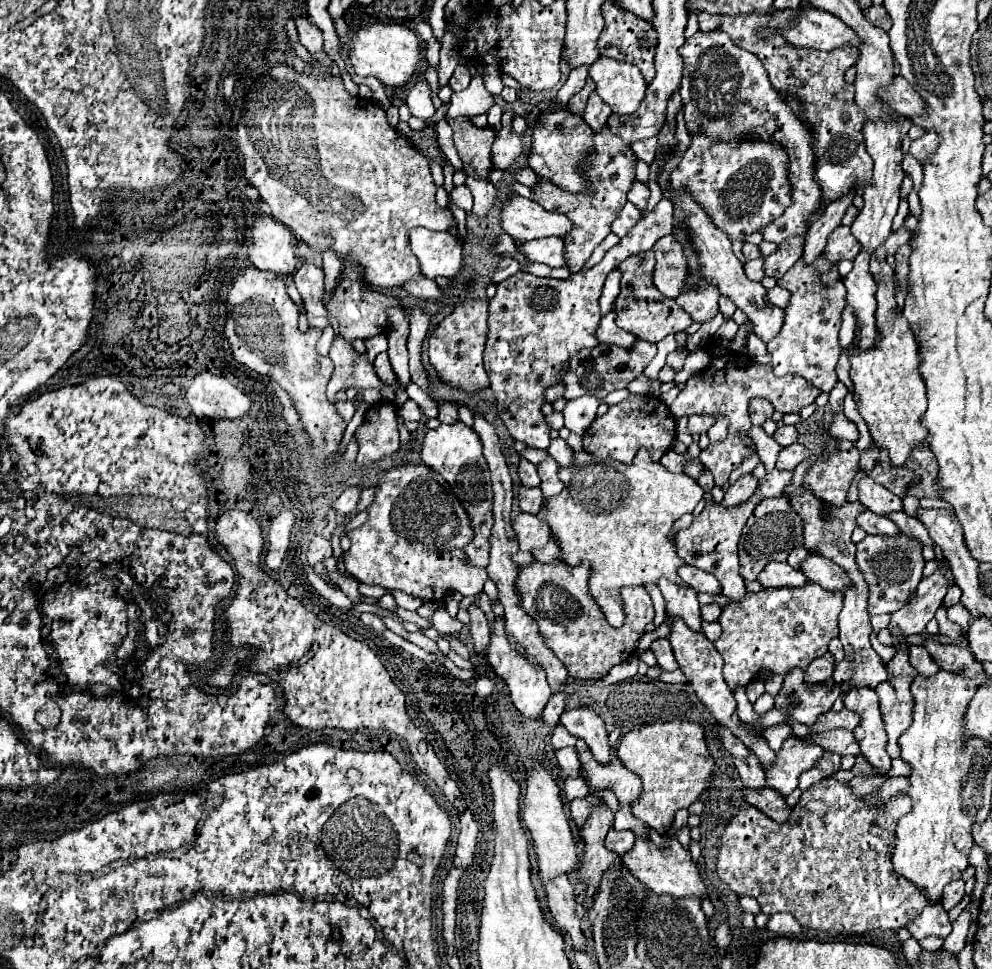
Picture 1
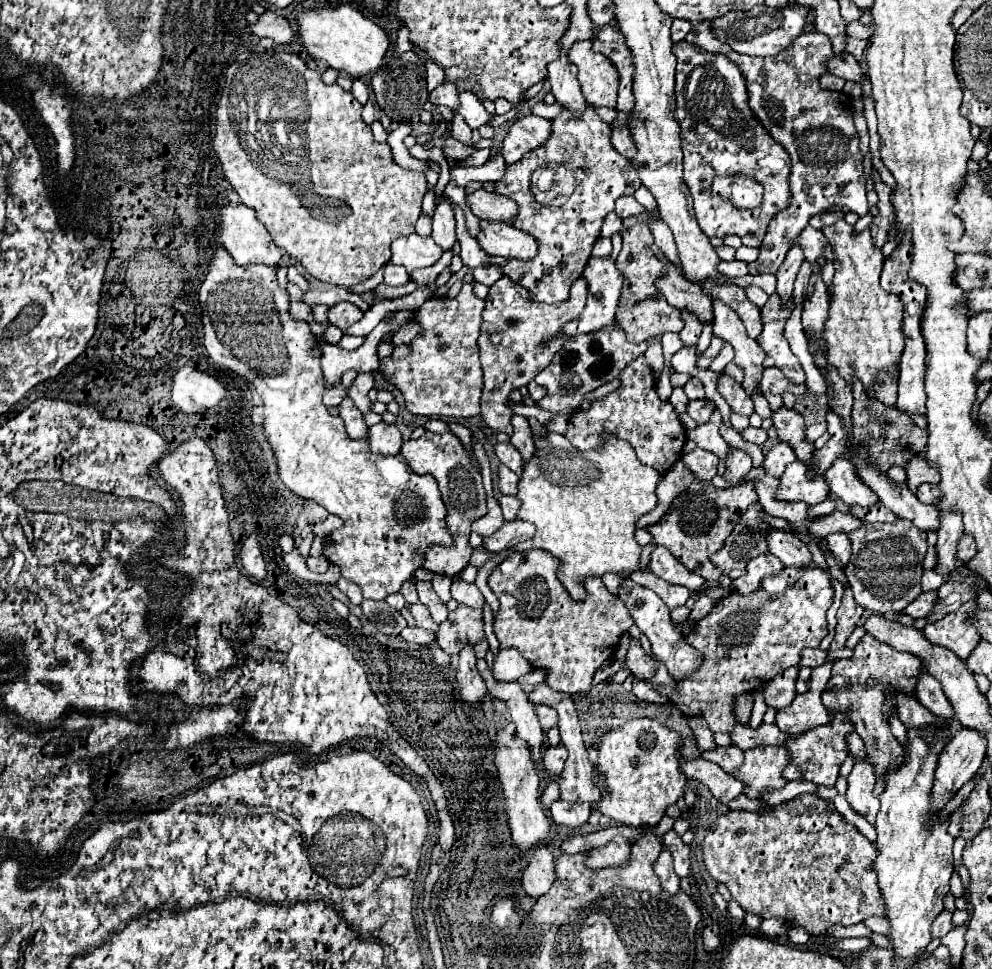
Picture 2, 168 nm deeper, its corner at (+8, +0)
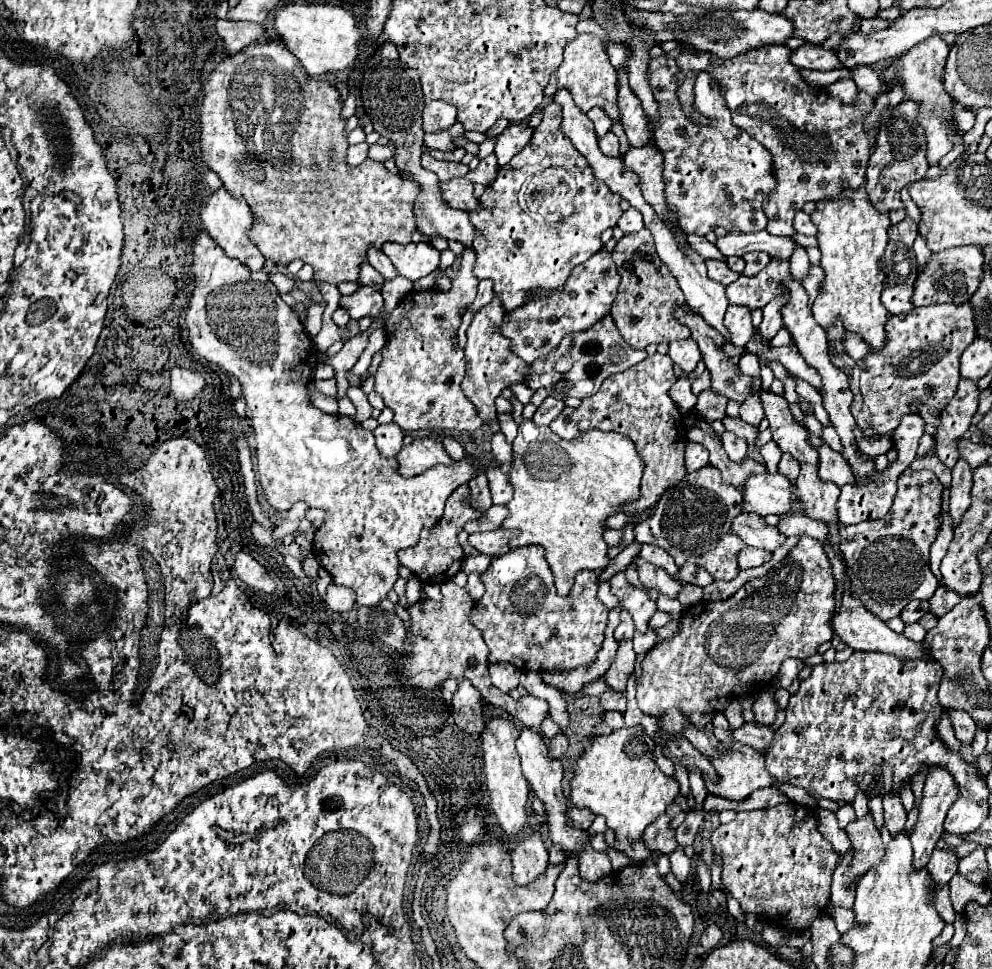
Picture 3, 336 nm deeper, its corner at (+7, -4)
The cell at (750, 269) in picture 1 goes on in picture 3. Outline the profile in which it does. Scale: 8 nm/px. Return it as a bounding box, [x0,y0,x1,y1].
[705,260,739,286]

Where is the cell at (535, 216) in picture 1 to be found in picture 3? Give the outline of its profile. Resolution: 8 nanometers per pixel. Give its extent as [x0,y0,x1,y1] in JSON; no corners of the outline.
[441,178,481,210]

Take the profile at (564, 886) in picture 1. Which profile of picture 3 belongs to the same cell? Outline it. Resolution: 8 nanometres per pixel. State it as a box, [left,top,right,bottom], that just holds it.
[511,834,549,886]

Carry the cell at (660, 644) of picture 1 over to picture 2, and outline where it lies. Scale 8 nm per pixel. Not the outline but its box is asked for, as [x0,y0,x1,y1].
[624,640,656,680]

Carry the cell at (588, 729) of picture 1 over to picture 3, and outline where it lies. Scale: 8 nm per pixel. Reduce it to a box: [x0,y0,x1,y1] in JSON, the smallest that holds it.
[401,582,547,728]

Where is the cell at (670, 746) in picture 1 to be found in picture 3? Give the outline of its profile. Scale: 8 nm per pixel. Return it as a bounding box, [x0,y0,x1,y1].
[571,726,679,860]

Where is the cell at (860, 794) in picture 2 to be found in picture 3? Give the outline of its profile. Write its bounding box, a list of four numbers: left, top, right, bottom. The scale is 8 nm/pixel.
[845,812,885,878]

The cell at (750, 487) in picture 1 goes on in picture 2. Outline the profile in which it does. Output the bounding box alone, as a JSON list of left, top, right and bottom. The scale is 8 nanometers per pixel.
[724,448,752,484]

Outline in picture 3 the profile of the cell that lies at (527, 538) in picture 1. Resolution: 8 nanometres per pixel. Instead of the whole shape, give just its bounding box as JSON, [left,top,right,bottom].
[469,530,519,556]

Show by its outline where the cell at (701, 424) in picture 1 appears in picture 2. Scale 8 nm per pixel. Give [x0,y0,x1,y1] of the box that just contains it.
[688,398,716,424]

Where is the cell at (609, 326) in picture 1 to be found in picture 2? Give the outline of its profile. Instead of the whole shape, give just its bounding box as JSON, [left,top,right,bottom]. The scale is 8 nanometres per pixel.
[560,256,622,336]

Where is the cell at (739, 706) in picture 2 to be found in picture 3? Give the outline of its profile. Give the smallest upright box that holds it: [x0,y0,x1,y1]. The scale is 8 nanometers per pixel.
[725,700,745,728]

